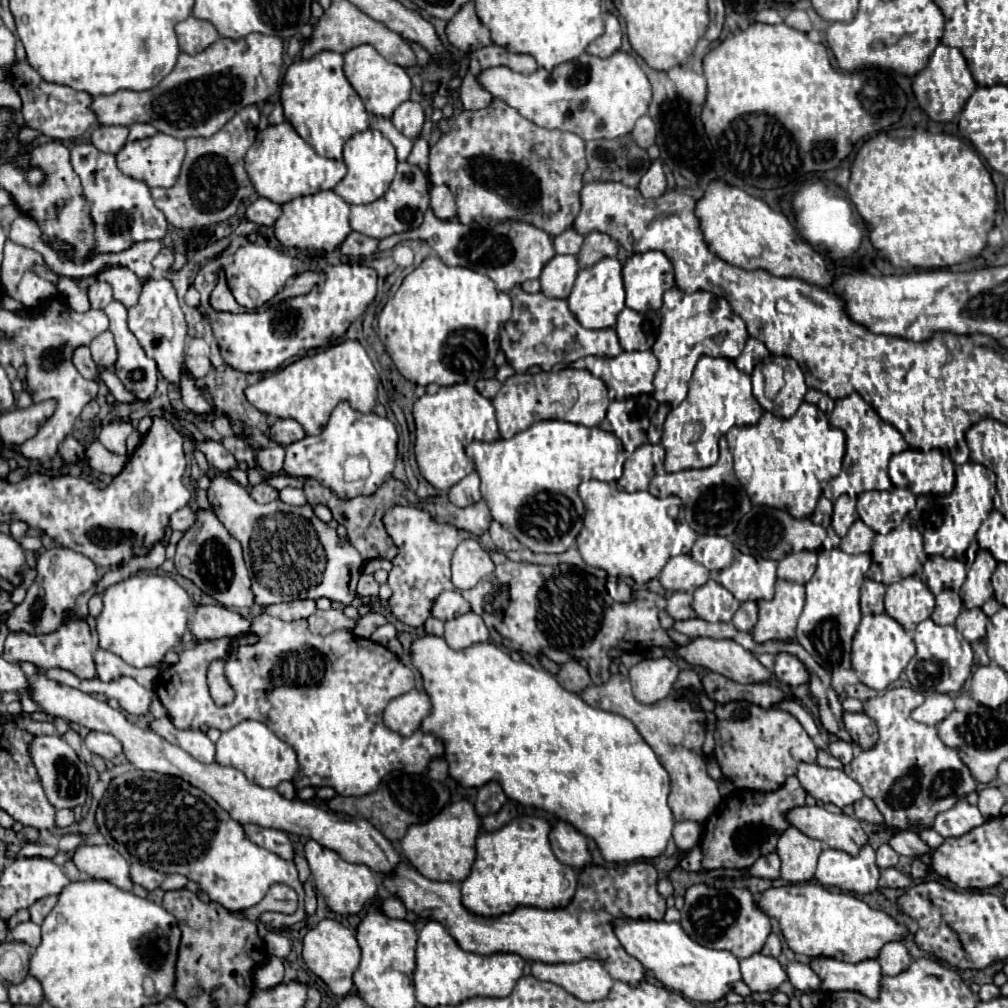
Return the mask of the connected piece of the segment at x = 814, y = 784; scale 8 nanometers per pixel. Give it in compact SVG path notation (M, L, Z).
M800 762L796 778L800 780L802 788L808 794L812 794L816 800L822 800L824 804L832 802L838 808L846 804L854 804L864 796L860 786L852 778L848 778L842 770Z

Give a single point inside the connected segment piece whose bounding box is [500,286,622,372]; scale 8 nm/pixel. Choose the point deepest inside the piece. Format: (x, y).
(543, 332)

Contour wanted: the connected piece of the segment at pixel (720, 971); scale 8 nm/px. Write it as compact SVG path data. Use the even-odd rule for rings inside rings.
M616 918L612 920L612 928L616 938L620 940L622 948L634 956L648 972L652 972L656 976L656 980L660 980L666 988L676 990L680 994L684 994L690 1000L698 1000L698 1002L716 1002L720 998L724 998L730 992L730 984L740 980L740 966L738 966L738 958L734 954L728 954L726 950L712 950L712 948L704 948L700 944L696 944L678 922L664 922L664 920L634 920L634 918Z

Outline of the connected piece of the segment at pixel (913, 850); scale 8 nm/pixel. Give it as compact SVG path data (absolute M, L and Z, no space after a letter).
M904 830L904 832L900 832L900 834L894 834L888 844L890 844L898 854L912 856L912 858L932 852L932 848L928 848L926 842L922 842L922 838L920 838L916 832L912 832L912 830Z

